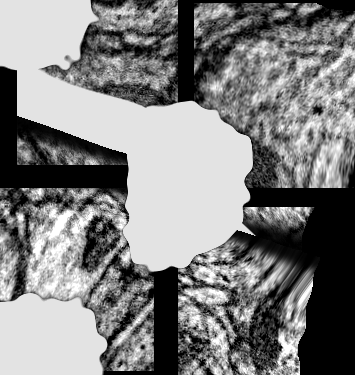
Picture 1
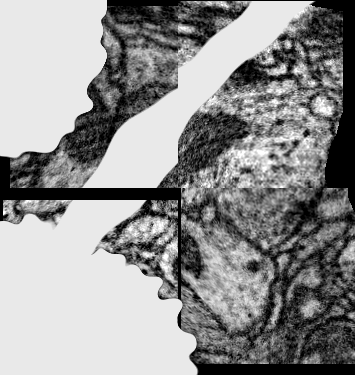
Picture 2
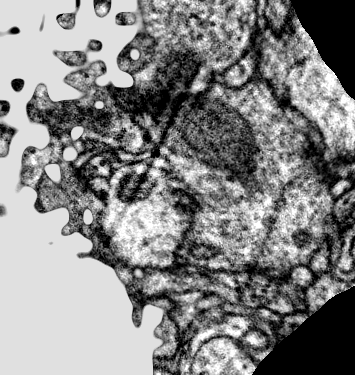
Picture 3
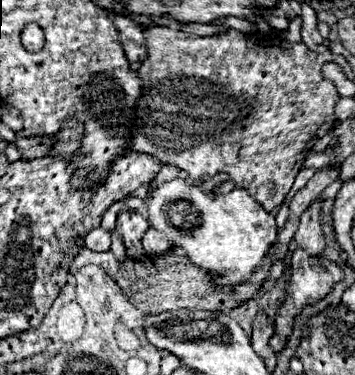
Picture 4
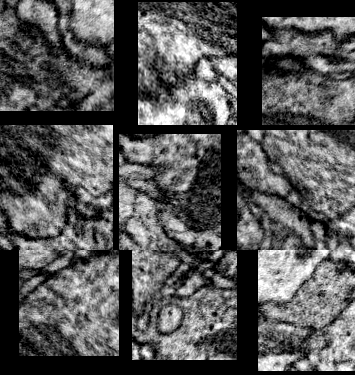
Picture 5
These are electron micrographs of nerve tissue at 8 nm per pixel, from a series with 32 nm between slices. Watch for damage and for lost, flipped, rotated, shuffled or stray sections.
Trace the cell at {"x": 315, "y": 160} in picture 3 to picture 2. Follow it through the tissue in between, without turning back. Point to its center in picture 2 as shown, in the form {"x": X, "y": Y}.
{"x": 222, "y": 136}

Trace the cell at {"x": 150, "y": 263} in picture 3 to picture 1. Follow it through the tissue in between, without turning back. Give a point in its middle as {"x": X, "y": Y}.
{"x": 69, "y": 248}

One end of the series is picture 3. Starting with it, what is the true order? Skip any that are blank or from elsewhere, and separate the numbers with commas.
3, 4, 2, 5, 1

